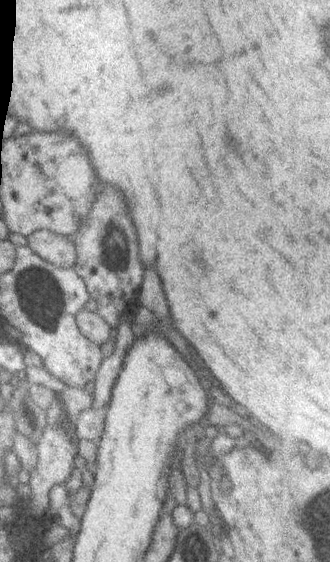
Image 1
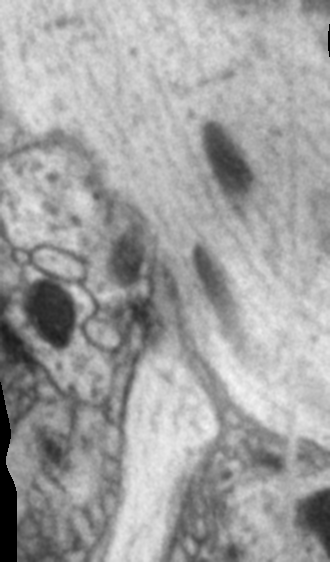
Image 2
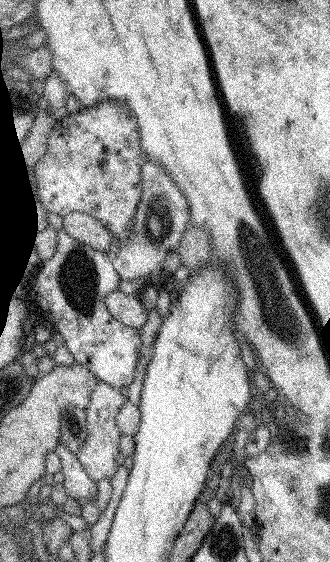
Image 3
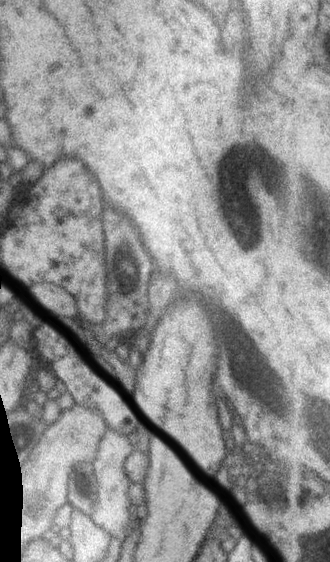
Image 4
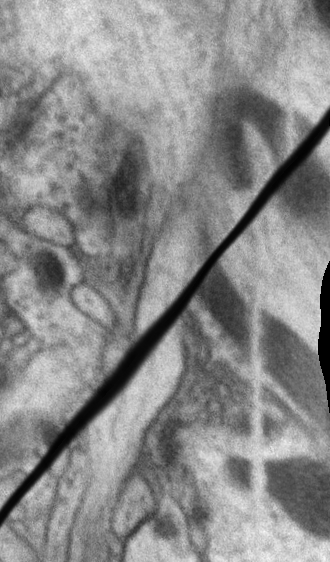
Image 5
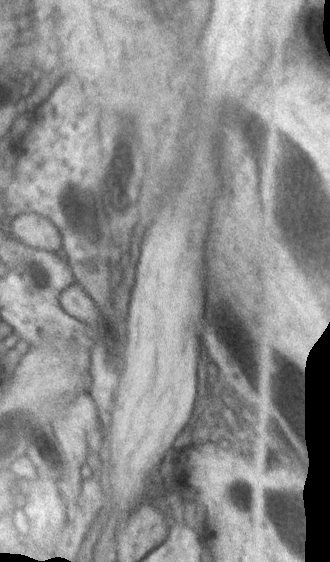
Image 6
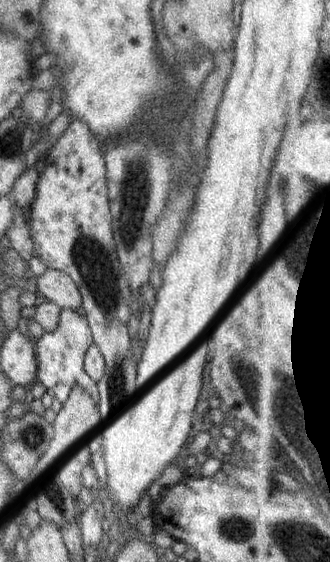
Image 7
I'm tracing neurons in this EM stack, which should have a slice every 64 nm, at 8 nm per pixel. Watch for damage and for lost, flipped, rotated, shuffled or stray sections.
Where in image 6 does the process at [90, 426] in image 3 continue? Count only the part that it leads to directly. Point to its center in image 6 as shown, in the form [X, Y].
[71, 431]

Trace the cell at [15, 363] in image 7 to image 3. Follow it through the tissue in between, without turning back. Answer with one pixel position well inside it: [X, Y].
[1, 344]

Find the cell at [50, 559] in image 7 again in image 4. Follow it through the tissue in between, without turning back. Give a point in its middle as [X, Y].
[90, 545]

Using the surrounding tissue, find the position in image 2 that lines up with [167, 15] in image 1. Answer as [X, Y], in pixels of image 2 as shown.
[146, 38]

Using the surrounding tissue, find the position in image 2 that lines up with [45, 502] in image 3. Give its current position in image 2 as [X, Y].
[35, 541]

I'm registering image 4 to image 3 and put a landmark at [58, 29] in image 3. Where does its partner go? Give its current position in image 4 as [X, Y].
[4, 103]

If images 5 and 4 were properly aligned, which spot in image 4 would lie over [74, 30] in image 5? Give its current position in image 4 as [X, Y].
[81, 98]

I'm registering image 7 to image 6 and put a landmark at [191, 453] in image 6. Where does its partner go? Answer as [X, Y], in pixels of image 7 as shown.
[180, 490]

